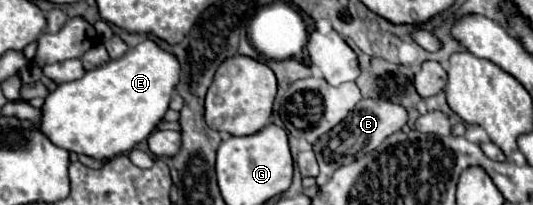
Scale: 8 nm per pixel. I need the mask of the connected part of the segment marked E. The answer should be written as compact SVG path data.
M147 38L135 48L129 48L121 58L109 60L105 66L87 72L83 78L59 84L57 90L45 98L41 130L49 136L49 140L55 146L77 154L87 154L97 160L125 154L133 150L139 142L147 140L147 136L163 120L169 108L171 94L179 82L179 76L181 76L181 64L177 62L177 56L163 50L159 44Z

